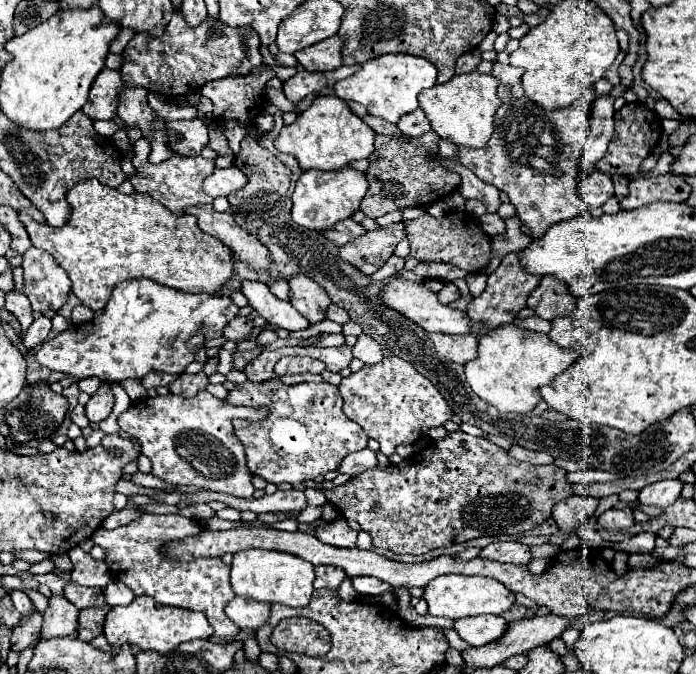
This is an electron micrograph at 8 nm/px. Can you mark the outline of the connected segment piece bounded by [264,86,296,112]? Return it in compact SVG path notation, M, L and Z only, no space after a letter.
M264 88L264 94L266 94L266 98L274 104L274 106L278 106L282 112L296 112L296 106L284 96L284 92L282 90L276 90L276 88Z

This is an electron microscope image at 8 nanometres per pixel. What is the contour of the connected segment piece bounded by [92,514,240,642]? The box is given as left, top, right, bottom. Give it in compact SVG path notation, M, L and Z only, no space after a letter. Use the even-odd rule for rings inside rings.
M144 514L116 530L100 528L96 534L92 534L92 540L104 548L106 556L102 562L106 562L112 576L124 582L134 592L134 596L150 596L158 604L186 608L192 612L202 610L214 628L212 636L230 642L240 634L240 628L236 628L236 624L224 614L226 604L236 596L230 588L230 566L224 564L222 558L194 558L190 562L178 562L164 552L168 542L198 536L202 530L204 528L198 520L178 514Z

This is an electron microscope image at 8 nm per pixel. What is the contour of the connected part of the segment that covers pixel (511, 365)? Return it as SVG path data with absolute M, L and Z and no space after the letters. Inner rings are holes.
M514 324L498 326L480 338L478 358L464 366L466 382L488 404L500 412L528 414L538 402L538 388L550 384L576 360L574 350L564 350L554 344L546 334L518 328Z

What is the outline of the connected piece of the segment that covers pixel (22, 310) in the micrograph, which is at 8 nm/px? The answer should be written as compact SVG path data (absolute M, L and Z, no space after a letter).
M8 292L8 294L6 294L6 304L4 304L4 308L18 318L18 322L20 322L20 326L22 326L22 332L26 332L26 330L30 328L30 324L34 322L30 300L28 300L22 292Z

